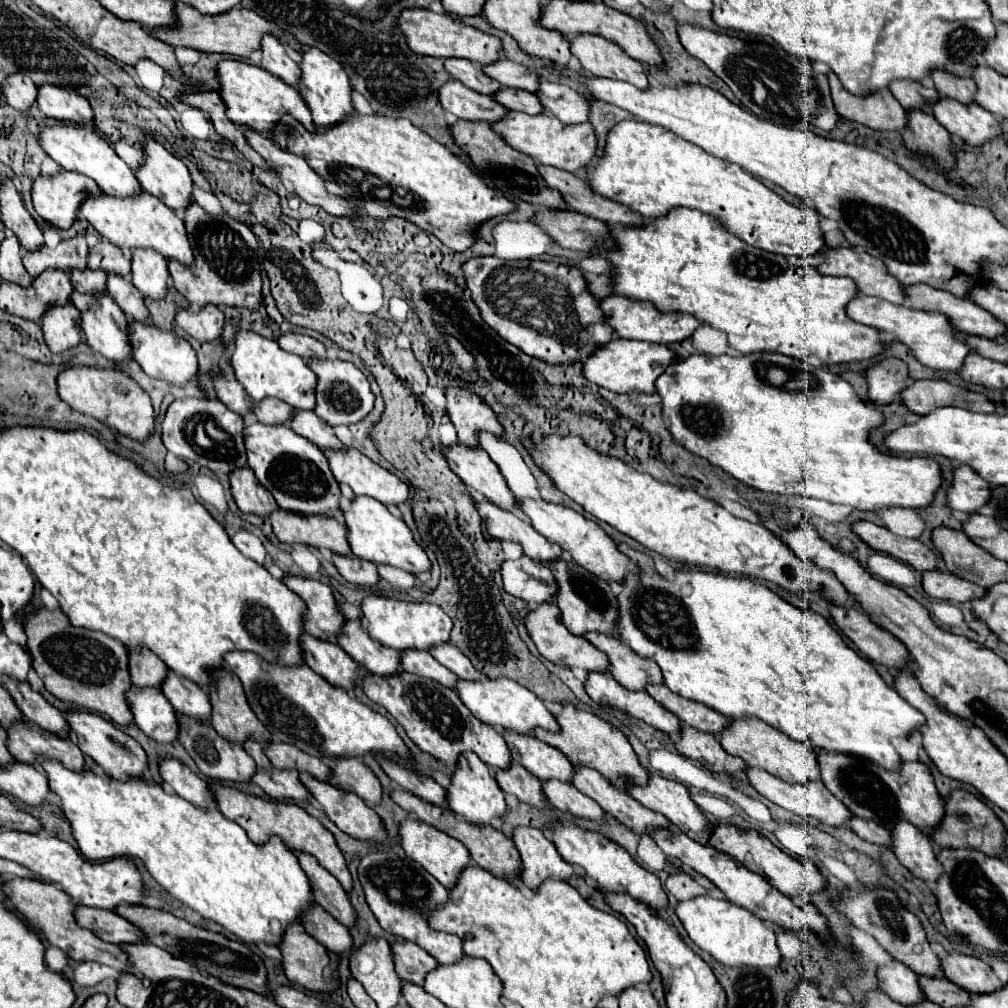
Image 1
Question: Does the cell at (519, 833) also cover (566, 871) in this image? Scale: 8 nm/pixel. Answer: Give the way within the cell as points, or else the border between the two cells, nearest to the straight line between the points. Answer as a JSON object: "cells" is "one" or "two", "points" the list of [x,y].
{"cells":"one","points":[[527,837],[546,861]]}

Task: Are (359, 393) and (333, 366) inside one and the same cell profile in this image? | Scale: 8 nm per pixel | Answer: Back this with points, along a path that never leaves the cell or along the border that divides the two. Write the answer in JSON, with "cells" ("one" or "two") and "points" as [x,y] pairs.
{"cells":"one","points":[[361,390]]}

